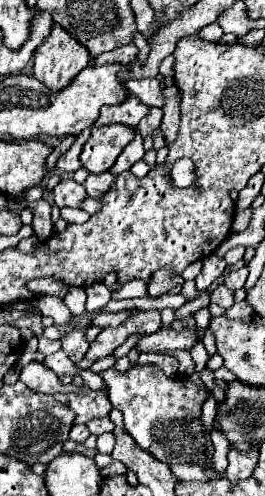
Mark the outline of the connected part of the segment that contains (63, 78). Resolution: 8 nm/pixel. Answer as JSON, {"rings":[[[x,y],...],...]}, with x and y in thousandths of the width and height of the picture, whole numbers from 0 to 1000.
{"rings":[[[200,50],[192,67],[132,99],[125,155],[192,183],[230,183],[268,171],[283,151],[298,151],[336,123],[328,103],[313,103],[253,63]]]}

